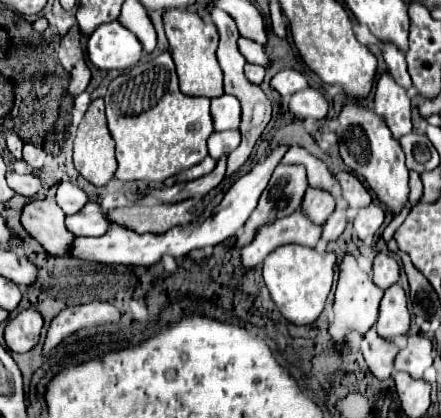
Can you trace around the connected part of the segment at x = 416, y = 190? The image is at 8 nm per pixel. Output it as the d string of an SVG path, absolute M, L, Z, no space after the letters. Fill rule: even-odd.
M411 171L411 181L409 181L409 187L411 187L409 201L411 201L411 205L417 205L417 203L421 201L421 197L423 197L423 183L421 183L421 177L419 177L415 171Z

